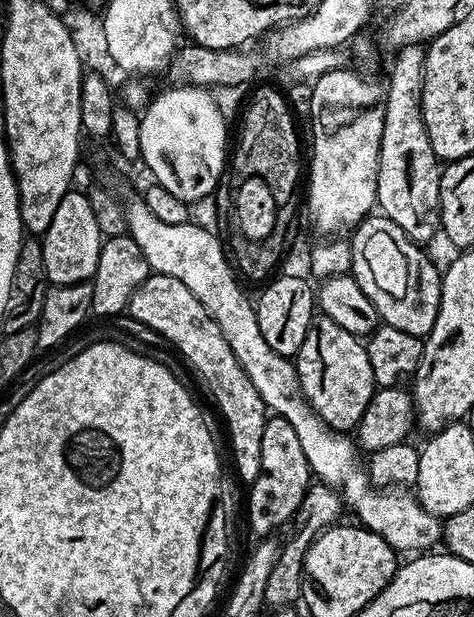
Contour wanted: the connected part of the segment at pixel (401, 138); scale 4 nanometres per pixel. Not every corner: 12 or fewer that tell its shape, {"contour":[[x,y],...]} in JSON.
{"contour":[[423,44],[386,80],[376,203],[417,243],[441,232],[422,113]]}

